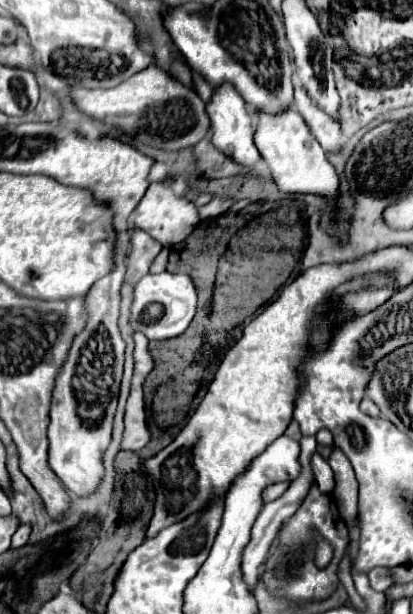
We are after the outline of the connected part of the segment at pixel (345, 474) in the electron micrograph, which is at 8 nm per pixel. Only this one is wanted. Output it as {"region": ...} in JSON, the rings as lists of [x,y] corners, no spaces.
{"region":[[[334,448],[330,460],[328,460],[330,468],[334,470],[334,478],[336,478],[336,488],[334,488],[334,500],[338,504],[340,516],[344,522],[352,520],[356,516],[356,500],[358,500],[358,482],[352,470],[350,460],[338,450]]]}

